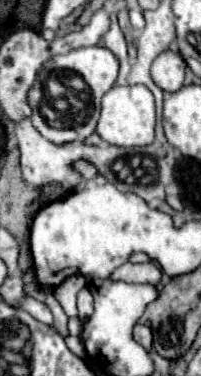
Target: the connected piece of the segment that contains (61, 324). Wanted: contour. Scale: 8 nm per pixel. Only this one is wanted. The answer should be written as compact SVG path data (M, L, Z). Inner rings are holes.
M47 293L47 301L45 301L45 303L49 305L49 309L51 309L51 313L53 313L53 329L55 329L59 335L67 337L67 335L69 335L69 331L67 331L67 315L65 315L65 311L61 309L59 301L53 297L53 293Z

